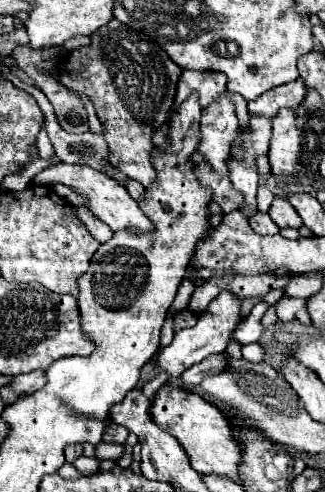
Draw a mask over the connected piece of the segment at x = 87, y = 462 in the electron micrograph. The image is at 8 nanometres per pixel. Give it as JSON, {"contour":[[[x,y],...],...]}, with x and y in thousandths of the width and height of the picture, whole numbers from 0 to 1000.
{"contour":[[[258,925],[237,931],[225,943],[252,965],[283,965],[305,957],[308,937],[295,929]]]}

